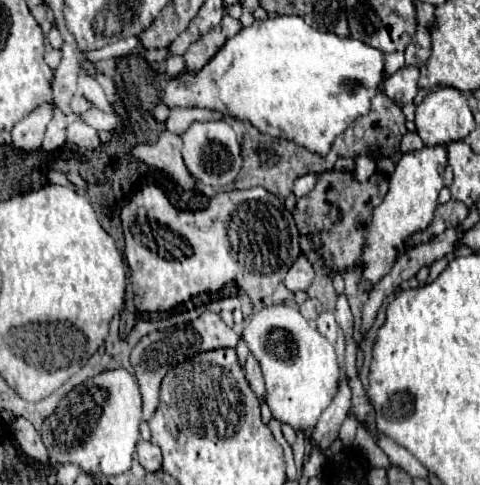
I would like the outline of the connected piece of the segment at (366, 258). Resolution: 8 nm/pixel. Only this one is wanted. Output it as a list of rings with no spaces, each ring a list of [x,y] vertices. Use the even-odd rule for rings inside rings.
[[[425,146],[415,152],[403,154],[397,162],[393,174],[389,176],[389,192],[381,206],[373,210],[373,222],[367,236],[367,246],[363,252],[363,272],[361,286],[371,288],[375,282],[387,274],[387,270],[397,260],[397,246],[401,246],[413,232],[425,230],[437,208],[437,196],[443,188],[443,170],[447,166],[445,146]]]

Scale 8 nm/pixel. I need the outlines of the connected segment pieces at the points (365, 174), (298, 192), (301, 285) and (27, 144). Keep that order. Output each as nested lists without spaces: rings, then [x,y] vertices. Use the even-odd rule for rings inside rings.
[[[357,156],[355,158],[355,176],[365,182],[373,172],[375,172],[375,160],[373,158],[367,158],[367,156]]]
[[[307,174],[307,176],[303,176],[303,178],[297,178],[297,180],[295,180],[295,186],[293,186],[293,194],[295,194],[297,198],[301,198],[303,194],[311,192],[311,186],[315,186],[315,174]]]
[[[299,256],[297,262],[291,266],[291,270],[287,272],[285,276],[285,286],[291,290],[291,292],[297,292],[297,290],[307,290],[309,284],[313,280],[313,268],[311,264],[307,262],[305,256]]]
[[[43,102],[39,108],[35,108],[27,118],[23,118],[11,130],[13,144],[23,150],[39,150],[47,124],[53,118],[53,112],[55,112],[55,106],[51,102]]]

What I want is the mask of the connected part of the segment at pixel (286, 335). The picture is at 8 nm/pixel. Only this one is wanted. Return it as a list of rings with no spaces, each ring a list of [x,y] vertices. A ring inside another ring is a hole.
[[[291,304],[267,306],[255,312],[243,332],[243,340],[261,364],[267,388],[267,404],[273,418],[301,432],[313,430],[321,412],[337,394],[341,382],[337,356],[329,340],[321,336],[319,330]]]

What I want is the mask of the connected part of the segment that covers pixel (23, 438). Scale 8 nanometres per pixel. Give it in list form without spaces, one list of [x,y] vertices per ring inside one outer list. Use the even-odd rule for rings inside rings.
[[[15,418],[11,428],[13,428],[17,444],[23,448],[23,452],[27,456],[40,462],[50,463],[49,452],[47,452],[45,444],[41,442],[41,436],[31,422],[27,422],[25,418]]]

